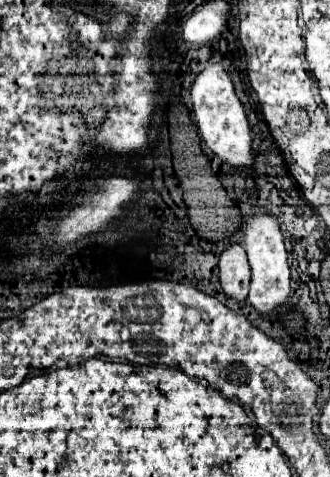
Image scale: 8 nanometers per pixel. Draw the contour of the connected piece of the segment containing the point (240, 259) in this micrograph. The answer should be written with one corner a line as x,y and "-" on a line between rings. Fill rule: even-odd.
240,244
228,246
220,256
220,284
228,298
234,298
236,302
244,302
248,296
248,284
250,284
250,266
246,252

